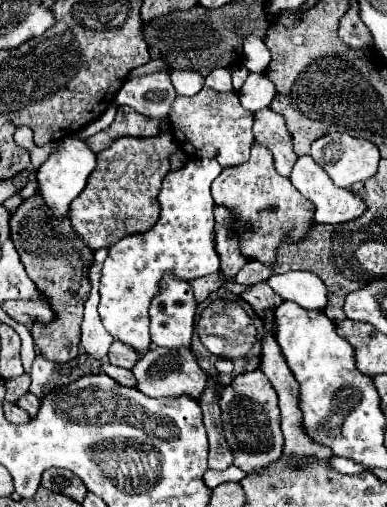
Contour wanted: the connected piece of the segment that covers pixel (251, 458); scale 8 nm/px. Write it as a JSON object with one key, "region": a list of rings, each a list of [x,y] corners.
{"region":[[[263,371],[241,373],[227,385],[221,393],[221,423],[227,445],[235,455],[235,467],[243,469],[245,473],[253,473],[257,469],[265,469],[267,465],[275,463],[283,451],[283,433],[279,429],[281,417],[277,407],[277,395],[271,387],[269,379]]]}

